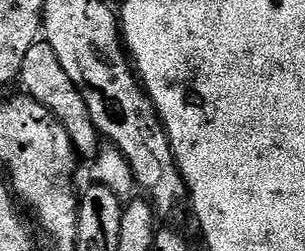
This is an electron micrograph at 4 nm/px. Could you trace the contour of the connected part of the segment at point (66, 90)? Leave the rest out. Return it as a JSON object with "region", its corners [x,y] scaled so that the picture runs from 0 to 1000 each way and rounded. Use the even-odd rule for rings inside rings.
{"region":[[[128,171],[98,183],[82,239],[72,243],[62,331],[79,335],[75,363],[111,386],[138,422],[151,422],[151,438],[164,438],[164,454],[207,502],[216,534],[230,534],[249,586],[252,625],[275,633],[279,622],[279,641],[289,645],[311,637],[315,610],[334,586],[334,546],[308,502],[308,470],[295,470],[295,438],[282,438],[282,406],[256,343],[243,343],[243,327],[230,327],[230,295],[203,279],[203,247],[190,247],[190,215],[177,215],[170,191],[134,183]]]}

